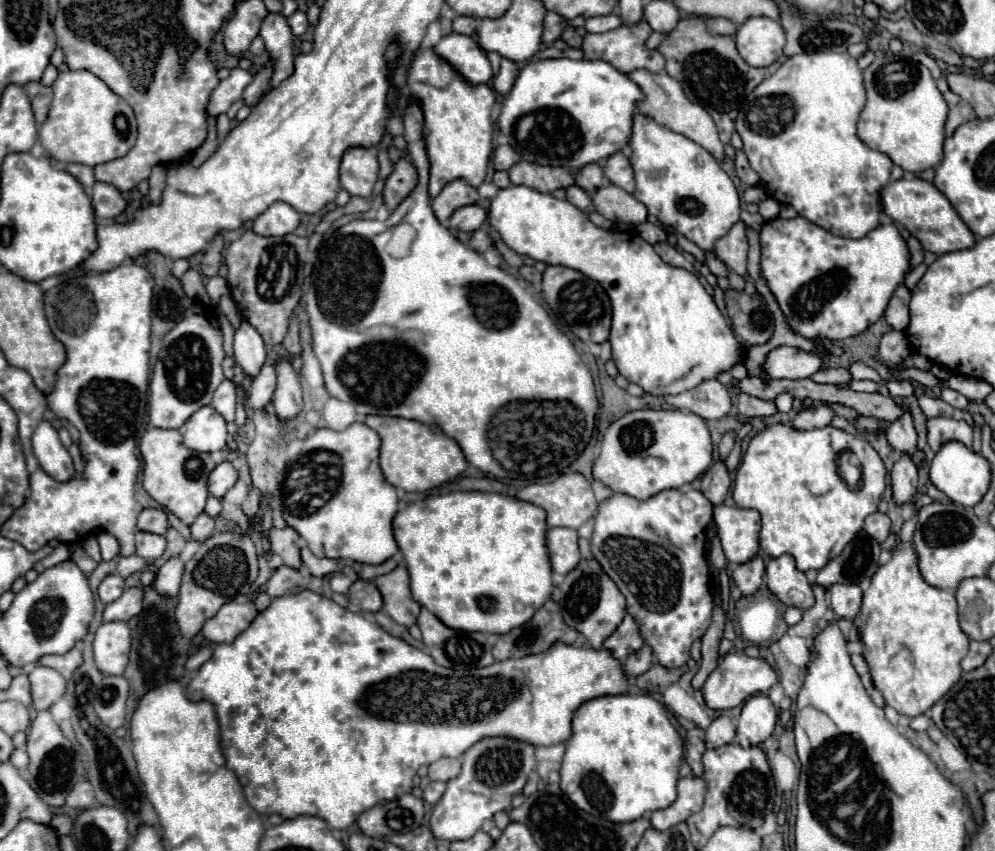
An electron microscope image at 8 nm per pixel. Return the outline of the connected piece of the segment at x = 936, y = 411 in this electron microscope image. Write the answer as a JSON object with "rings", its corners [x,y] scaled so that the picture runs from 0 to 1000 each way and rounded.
{"rings":[[[928,465],[924,468],[924,477],[928,482],[928,486],[932,491],[938,491],[938,489],[954,489],[954,491],[960,491],[960,494],[970,494],[978,501],[978,491],[972,482],[964,482],[964,479],[958,479],[954,475],[950,475],[948,470],[944,468],[938,468],[938,465]]]}

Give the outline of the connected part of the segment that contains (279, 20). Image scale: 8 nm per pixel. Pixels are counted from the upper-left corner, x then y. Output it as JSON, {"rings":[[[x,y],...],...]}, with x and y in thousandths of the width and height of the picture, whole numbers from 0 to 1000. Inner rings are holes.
{"rings":[[[270,14],[262,26],[262,45],[270,66],[276,71],[272,101],[278,103],[294,85],[294,40],[284,16]]]}

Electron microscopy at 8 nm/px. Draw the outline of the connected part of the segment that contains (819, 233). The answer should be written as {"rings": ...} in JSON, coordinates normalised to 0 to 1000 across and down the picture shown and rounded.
{"rings":[[[799,254],[799,256],[779,256],[779,259],[771,259],[765,268],[765,324],[767,329],[771,331],[773,341],[777,343],[777,348],[781,350],[783,355],[783,362],[785,367],[789,369],[789,376],[793,381],[793,385],[801,392],[805,392],[807,397],[811,400],[819,400],[819,397],[827,397],[827,400],[847,400],[847,397],[853,397],[853,395],[859,395],[867,388],[871,388],[877,378],[881,378],[887,367],[889,367],[889,360],[893,355],[893,348],[897,345],[897,341],[908,334],[910,329],[910,322],[912,322],[912,315],[914,315],[914,294],[912,294],[912,287],[910,282],[906,280],[904,270],[899,263],[885,263],[881,268],[877,268],[869,280],[863,280],[863,282],[857,282],[857,280],[847,280],[847,277],[839,277],[831,270],[827,270],[825,266],[817,263],[815,259],[807,256],[807,254]]]}

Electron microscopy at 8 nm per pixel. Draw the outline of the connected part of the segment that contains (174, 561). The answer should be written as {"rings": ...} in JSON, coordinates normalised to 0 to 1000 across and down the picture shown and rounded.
{"rings":[[[174,653],[158,670],[154,691],[158,691],[158,696],[162,696],[164,700],[178,700],[182,677],[184,677],[184,658],[180,653]]]}

